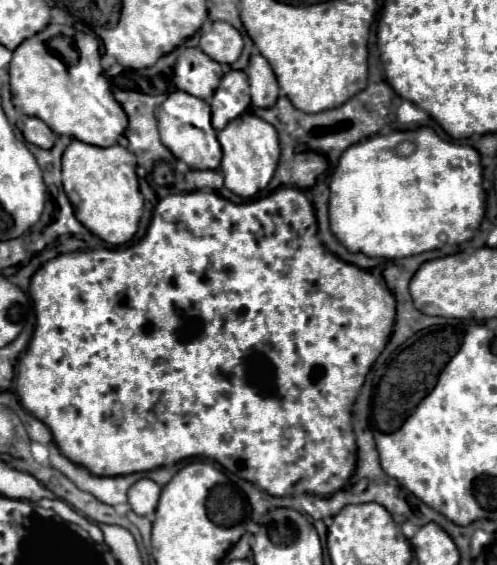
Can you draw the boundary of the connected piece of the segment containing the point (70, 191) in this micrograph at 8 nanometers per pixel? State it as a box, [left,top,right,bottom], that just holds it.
[62,140,144,246]

